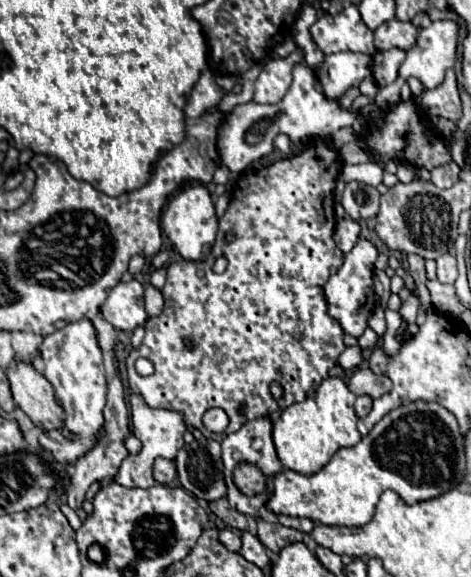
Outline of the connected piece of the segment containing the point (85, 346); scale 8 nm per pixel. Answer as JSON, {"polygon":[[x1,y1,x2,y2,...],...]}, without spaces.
{"polygon":[[85,319,71,323,45,337,45,343,41,345,41,359,45,361,45,377,53,385,57,399,63,403,63,409,67,411,67,429,75,433,75,439,71,441,63,437,59,431,45,431,39,437,39,443,45,451,51,451,51,455,59,463,75,463,95,445,95,437,103,429,103,407,107,395,103,353,99,349,91,321]]}

